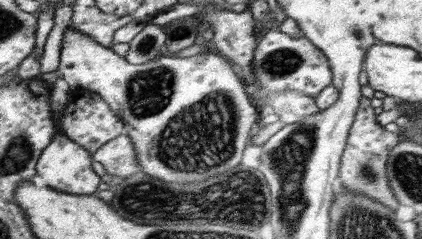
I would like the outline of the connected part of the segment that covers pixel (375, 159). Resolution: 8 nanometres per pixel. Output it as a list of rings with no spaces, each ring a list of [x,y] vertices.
[[[363,96],[361,105],[357,109],[357,115],[355,115],[355,121],[349,129],[346,151],[342,157],[343,169],[340,171],[343,189],[361,193],[361,195],[369,195],[375,201],[397,209],[399,201],[392,188],[388,164],[391,152],[402,139],[400,132],[387,131],[384,126],[377,123],[377,115],[375,115],[375,109],[371,107],[371,99]]]

